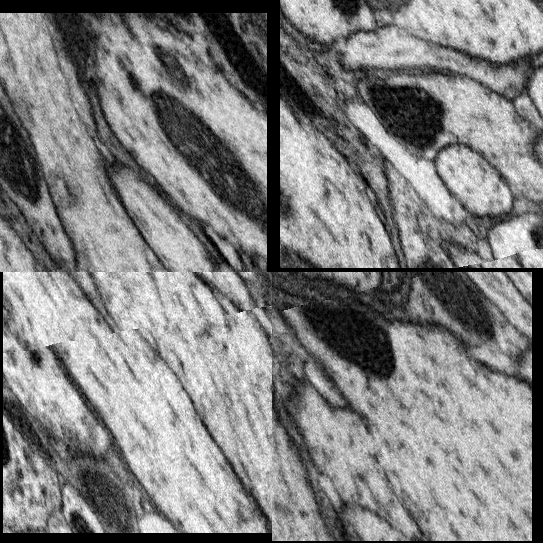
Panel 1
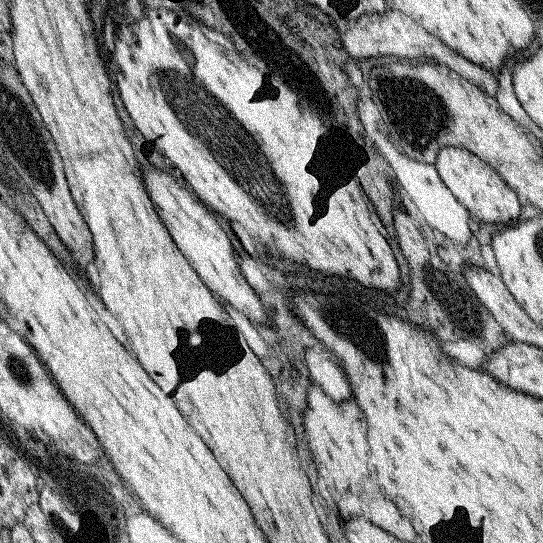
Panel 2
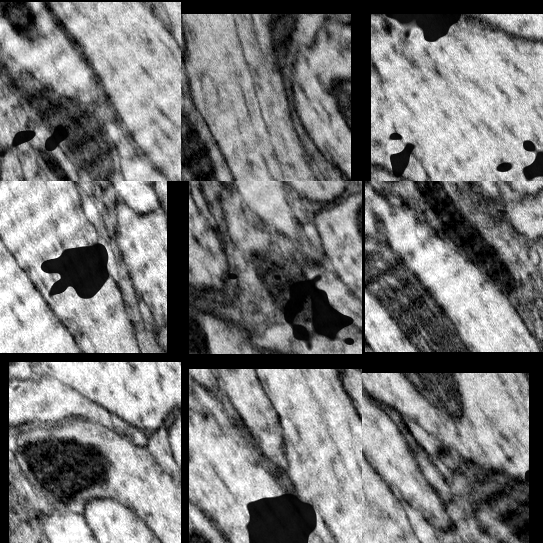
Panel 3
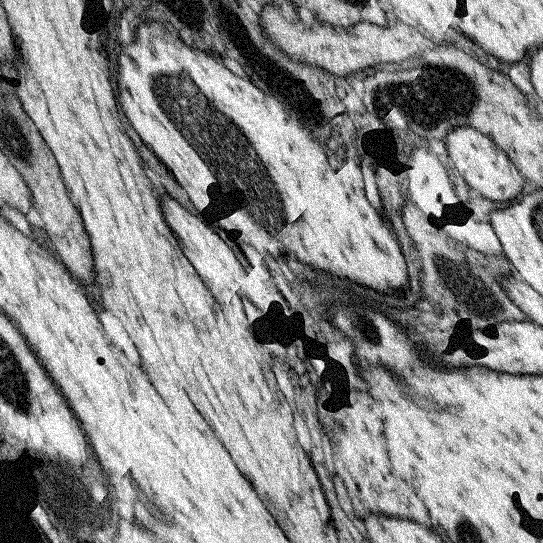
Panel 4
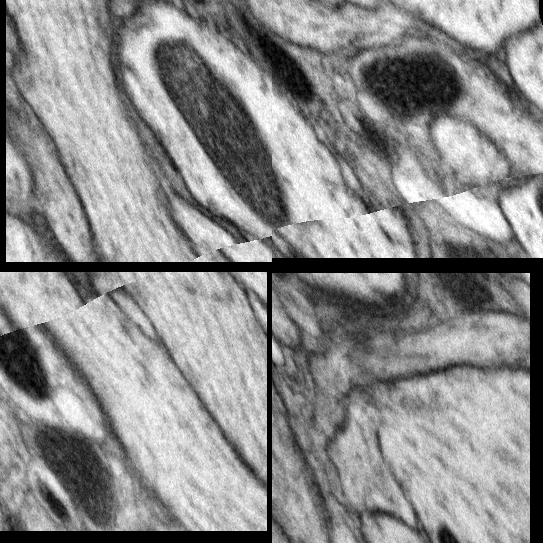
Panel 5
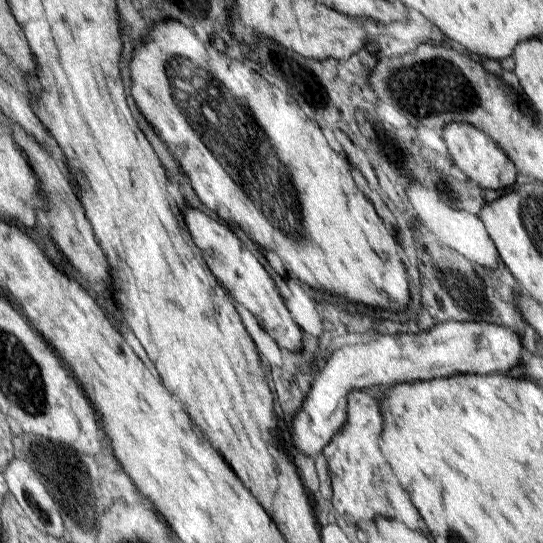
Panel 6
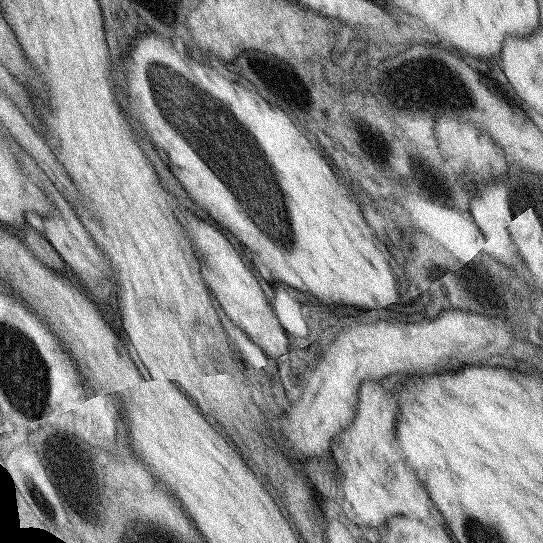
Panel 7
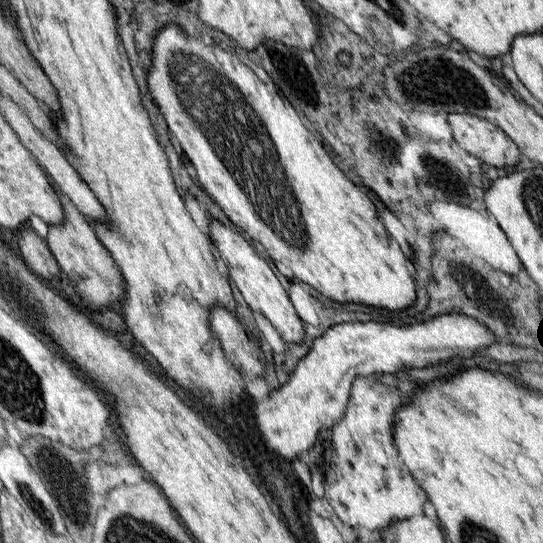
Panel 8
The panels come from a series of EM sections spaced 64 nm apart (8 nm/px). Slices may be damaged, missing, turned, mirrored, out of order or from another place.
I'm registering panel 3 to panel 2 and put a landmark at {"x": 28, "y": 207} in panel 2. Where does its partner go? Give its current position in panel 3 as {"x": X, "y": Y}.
{"x": 216, "y": 394}

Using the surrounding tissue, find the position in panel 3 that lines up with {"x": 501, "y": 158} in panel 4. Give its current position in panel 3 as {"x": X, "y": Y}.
{"x": 141, "y": 523}

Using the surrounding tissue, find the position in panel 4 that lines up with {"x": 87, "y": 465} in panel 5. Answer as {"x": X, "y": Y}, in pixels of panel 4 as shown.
{"x": 67, "y": 486}

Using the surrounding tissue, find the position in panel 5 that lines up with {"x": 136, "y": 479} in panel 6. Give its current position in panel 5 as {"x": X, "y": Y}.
{"x": 142, "y": 465}

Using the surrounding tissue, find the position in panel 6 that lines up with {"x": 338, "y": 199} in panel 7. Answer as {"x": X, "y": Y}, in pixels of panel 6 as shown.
{"x": 355, "y": 196}

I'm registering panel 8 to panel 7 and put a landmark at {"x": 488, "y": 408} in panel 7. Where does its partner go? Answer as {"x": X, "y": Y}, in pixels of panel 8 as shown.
{"x": 486, "y": 413}

